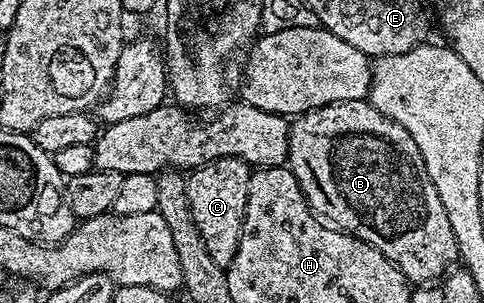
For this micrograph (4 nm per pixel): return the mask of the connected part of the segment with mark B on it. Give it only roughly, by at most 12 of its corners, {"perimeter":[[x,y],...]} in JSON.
{"perimeter":[[366,100],[290,126],[315,216],[425,286],[456,234],[412,134]]}

